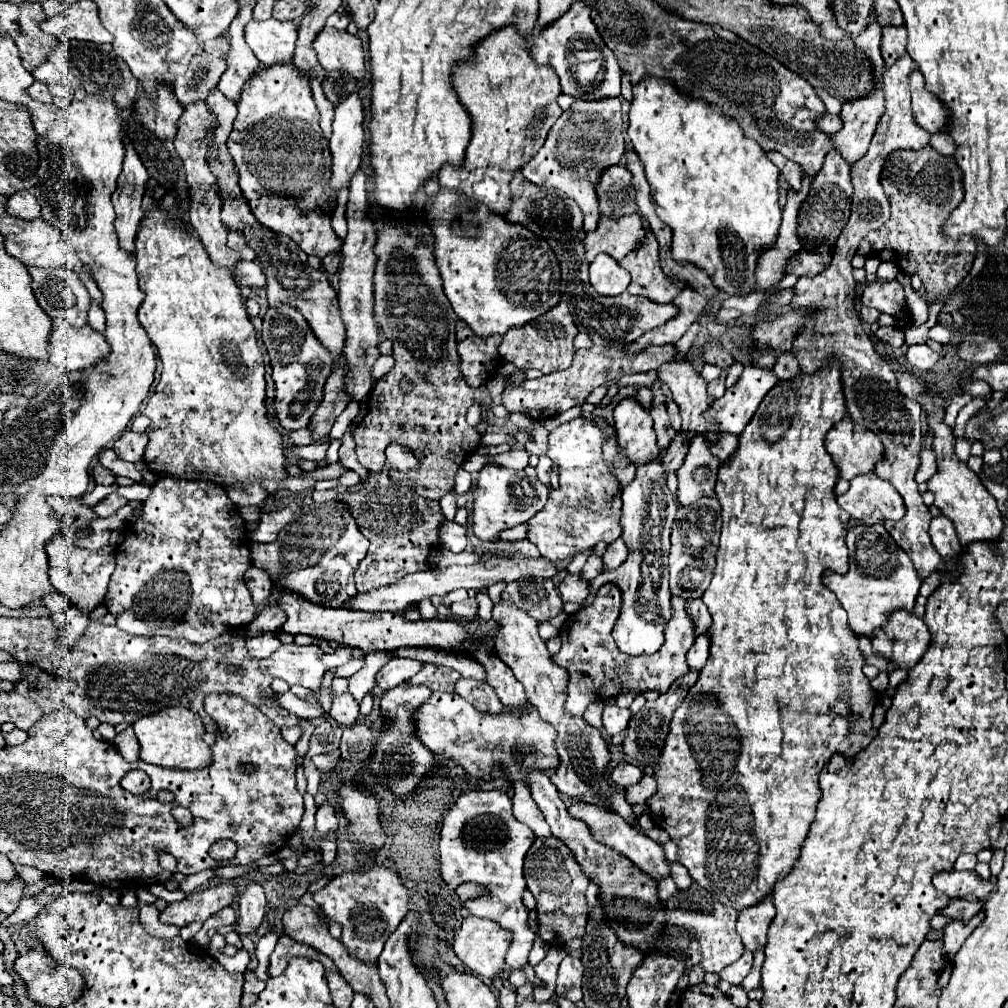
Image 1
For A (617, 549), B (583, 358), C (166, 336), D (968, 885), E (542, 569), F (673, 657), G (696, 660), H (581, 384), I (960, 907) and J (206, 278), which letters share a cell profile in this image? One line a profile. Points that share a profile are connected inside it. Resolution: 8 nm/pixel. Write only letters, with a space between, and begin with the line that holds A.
A
B H
C J
D
E
F
G
I

